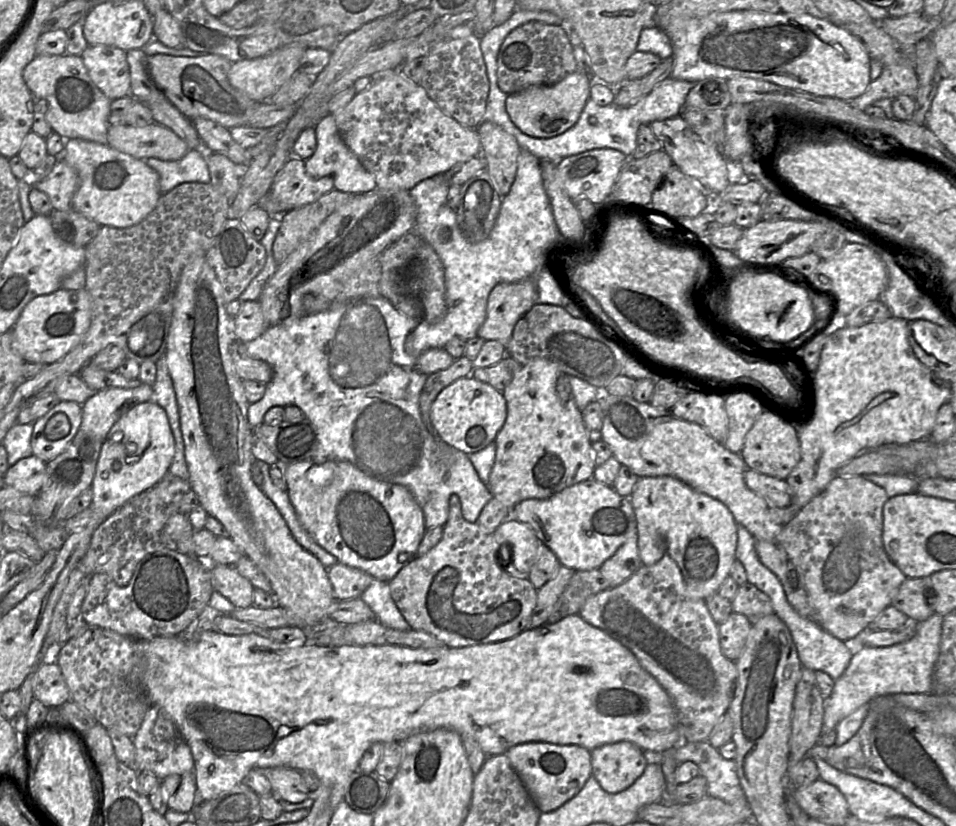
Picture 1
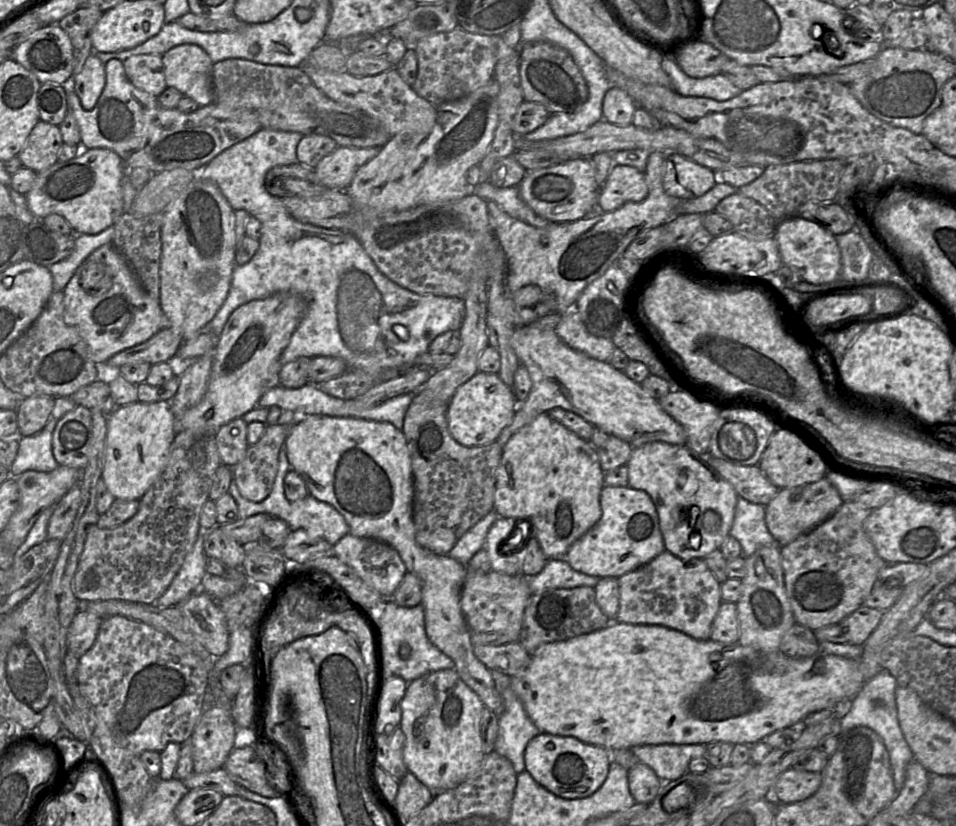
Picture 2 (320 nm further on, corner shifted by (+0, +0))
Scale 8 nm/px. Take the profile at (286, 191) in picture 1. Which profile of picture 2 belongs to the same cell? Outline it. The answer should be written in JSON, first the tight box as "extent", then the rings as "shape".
{"extent":[314,146,381,190],"shape":[[[338,146],[314,168],[319,182],[328,189],[345,190],[358,169],[374,158],[381,147]]]}

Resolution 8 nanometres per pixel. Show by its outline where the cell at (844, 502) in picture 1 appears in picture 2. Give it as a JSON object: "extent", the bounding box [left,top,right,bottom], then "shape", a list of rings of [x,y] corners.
{"extent":[780,500,886,631],"shape":[[[854,500],[844,501],[826,521],[780,548],[784,584],[795,623],[814,631],[840,623],[863,605],[878,580],[879,570],[886,563],[876,553],[874,545],[863,528],[865,519],[873,510]]]}

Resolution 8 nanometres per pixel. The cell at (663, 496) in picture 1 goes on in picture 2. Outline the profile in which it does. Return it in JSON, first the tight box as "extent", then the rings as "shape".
{"extent":[627,441,738,561],"shape":[[[655,441],[633,448],[627,467],[628,486],[646,492],[655,505],[665,551],[689,561],[720,549],[730,535],[738,495],[706,462],[706,456],[696,455],[685,445]]]}

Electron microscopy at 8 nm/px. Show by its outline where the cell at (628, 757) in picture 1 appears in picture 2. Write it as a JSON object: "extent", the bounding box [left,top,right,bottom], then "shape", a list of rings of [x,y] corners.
{"extent":[628,762,663,803],"shape":[[[638,762],[628,771],[629,791],[636,803],[650,803],[657,796],[663,781],[646,764]]]}

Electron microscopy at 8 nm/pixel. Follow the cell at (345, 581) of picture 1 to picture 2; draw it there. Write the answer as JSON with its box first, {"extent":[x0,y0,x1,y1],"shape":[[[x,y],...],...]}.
{"extent":[333,533,407,599],"shape":[[[348,533],[333,548],[335,557],[351,567],[369,587],[385,599],[392,598],[407,573],[406,566],[399,553],[385,542],[360,538]]]}

